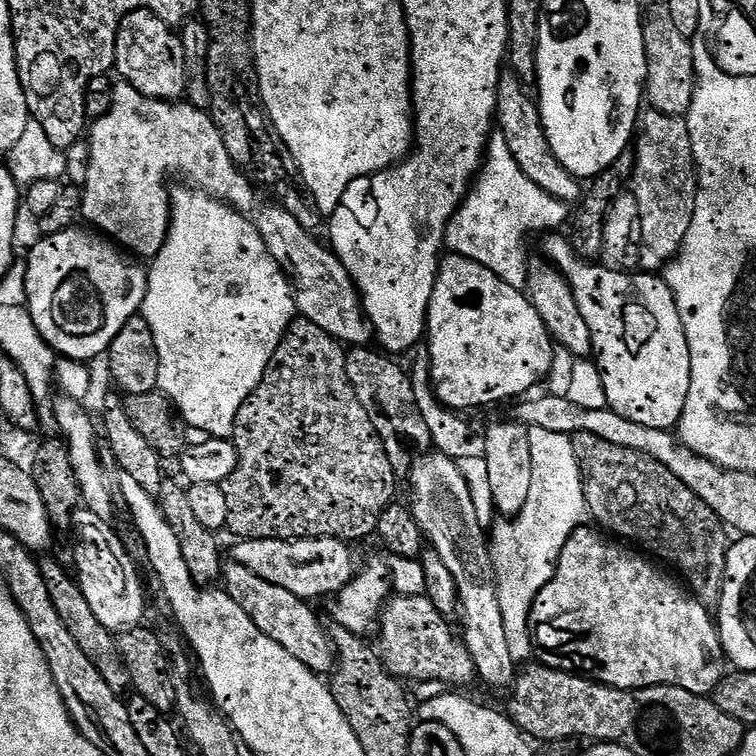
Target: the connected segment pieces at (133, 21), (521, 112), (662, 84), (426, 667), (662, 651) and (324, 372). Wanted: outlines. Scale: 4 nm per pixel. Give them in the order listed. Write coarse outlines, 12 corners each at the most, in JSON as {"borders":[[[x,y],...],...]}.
{"borders":[[[147,8],[122,18],[114,72],[155,100],[188,91],[173,25]],[[500,73],[495,127],[546,194],[575,205],[581,181],[550,150],[540,106]],[[667,3],[643,13],[646,100],[687,117],[693,41]],[[424,594],[393,595],[378,651],[401,681],[468,684],[463,639]],[[595,527],[528,623],[535,659],[711,697],[713,613]],[[297,318],[231,437],[241,540],[375,533],[398,473]]]}

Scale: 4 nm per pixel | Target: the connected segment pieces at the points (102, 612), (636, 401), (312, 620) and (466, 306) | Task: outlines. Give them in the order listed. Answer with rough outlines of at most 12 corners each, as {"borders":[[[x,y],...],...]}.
{"borders":[[[77,508],[75,571],[113,634],[144,616],[144,584],[109,521]],[[581,260],[572,285],[608,407],[675,429],[692,355],[670,286]],[[225,563],[222,588],[317,674],[336,649],[309,601]],[[465,256],[436,269],[426,343],[446,409],[547,381],[521,289]]]}

